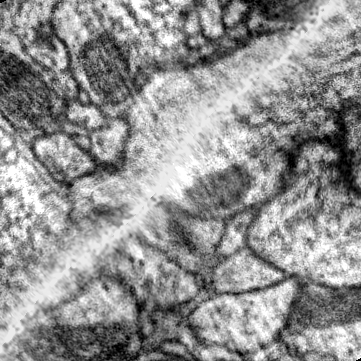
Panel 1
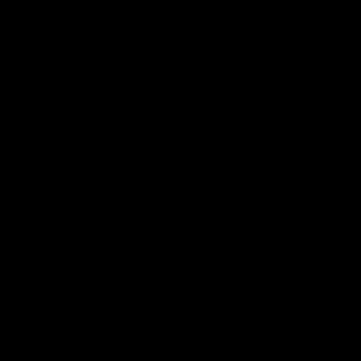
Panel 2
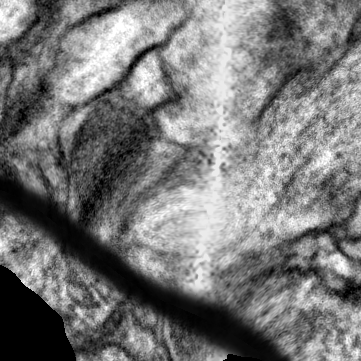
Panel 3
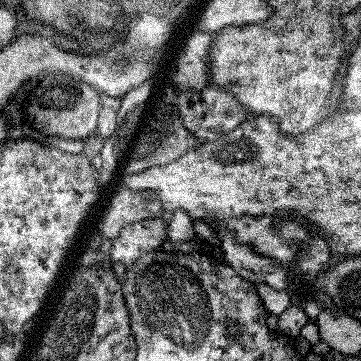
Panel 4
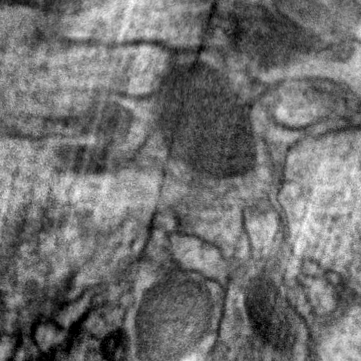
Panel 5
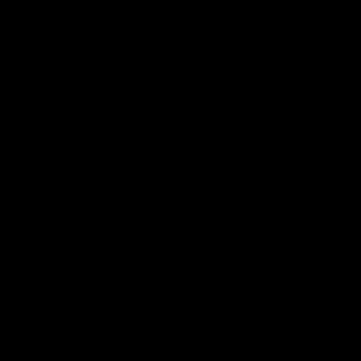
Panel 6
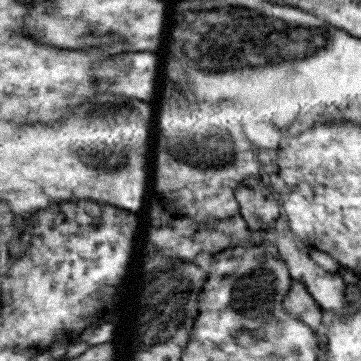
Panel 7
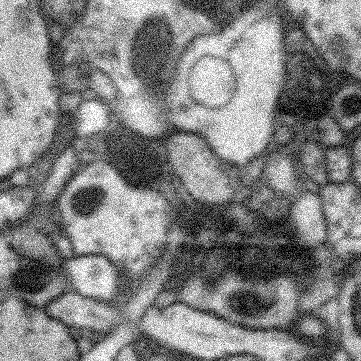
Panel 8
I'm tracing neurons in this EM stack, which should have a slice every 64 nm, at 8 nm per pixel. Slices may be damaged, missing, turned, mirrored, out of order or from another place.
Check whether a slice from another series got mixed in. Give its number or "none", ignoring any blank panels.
8

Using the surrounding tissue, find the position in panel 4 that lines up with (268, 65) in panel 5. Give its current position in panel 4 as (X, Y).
(112, 81)

